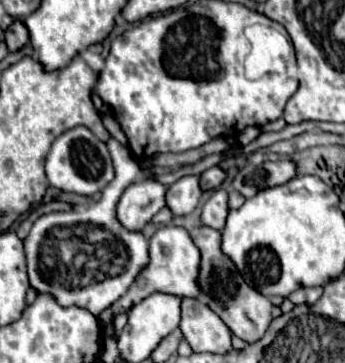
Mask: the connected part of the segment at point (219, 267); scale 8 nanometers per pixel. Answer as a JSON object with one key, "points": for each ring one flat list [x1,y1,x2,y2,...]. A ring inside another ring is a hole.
{"points":[[201,226,191,234,193,242,197,244,197,248,201,250,201,274,199,274,199,282,201,282,201,296,207,298,209,308,229,326,229,330,245,340,245,342,255,342,261,340,265,330,271,324,271,308,273,304,269,302,269,298,265,298,263,294,259,294,257,290,253,290,237,272,235,264,221,252,221,232]]}

